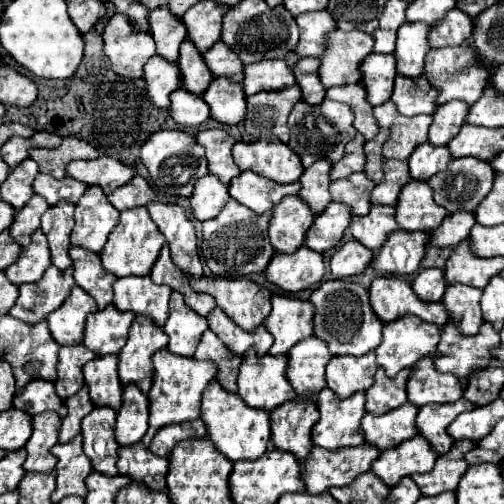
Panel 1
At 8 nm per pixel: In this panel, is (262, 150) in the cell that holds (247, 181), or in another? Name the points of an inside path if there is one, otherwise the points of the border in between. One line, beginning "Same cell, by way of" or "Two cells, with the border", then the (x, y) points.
Two cells, with the border (241, 171), (253, 170), (256, 171), (258, 174), (264, 175), (266, 178), (273, 180), (274, 182), (279, 182), (280, 184), (291, 184), (299, 181)

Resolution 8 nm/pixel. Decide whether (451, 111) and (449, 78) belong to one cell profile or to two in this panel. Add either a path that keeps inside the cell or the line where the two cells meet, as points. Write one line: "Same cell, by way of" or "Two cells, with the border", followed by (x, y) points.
Two cells, with the border (437, 106), (441, 106), (442, 104), (446, 104), (446, 102), (451, 102), (455, 99), (467, 102), (471, 105)

